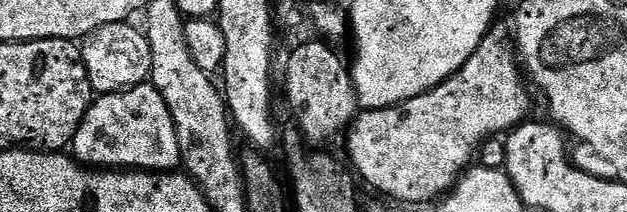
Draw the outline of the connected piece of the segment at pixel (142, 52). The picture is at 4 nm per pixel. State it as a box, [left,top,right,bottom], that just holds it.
[80,23,152,95]

